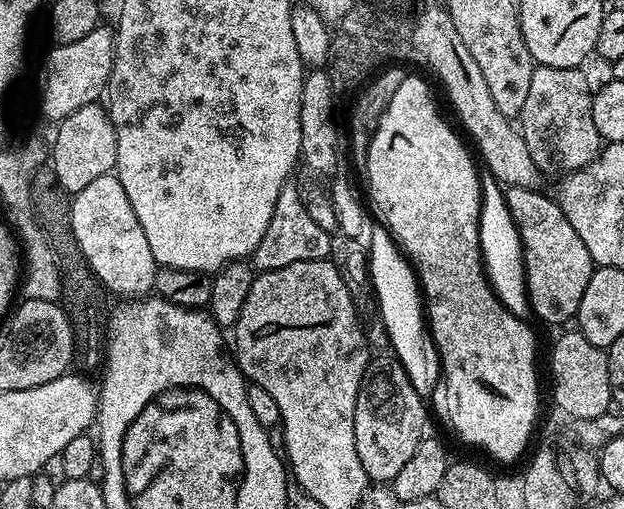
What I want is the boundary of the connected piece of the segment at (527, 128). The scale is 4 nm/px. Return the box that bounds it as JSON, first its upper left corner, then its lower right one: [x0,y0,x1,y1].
[520,65,604,176]

